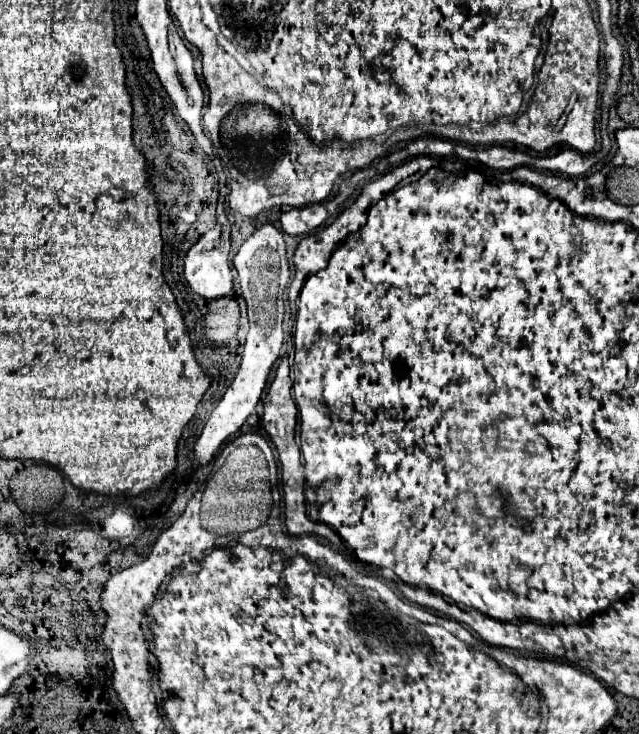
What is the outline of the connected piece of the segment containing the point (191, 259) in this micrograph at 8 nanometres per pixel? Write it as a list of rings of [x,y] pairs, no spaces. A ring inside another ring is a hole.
[[[219,206],[217,210],[217,224],[209,232],[205,232],[187,252],[185,258],[185,278],[189,286],[201,294],[203,298],[219,298],[227,296],[233,290],[233,276],[229,268],[229,250],[231,250],[231,236],[229,236],[229,220],[225,216],[225,210]]]

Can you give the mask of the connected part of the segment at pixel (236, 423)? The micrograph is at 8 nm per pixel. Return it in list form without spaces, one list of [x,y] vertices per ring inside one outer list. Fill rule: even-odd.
[[[263,224],[255,234],[251,234],[239,252],[233,258],[233,264],[239,272],[243,296],[247,302],[247,312],[249,312],[249,336],[245,342],[245,352],[241,360],[241,368],[233,380],[233,384],[227,388],[223,394],[221,402],[213,410],[211,418],[207,420],[201,438],[195,444],[195,456],[197,456],[197,466],[205,466],[213,460],[215,452],[221,448],[221,444],[239,432],[239,428],[245,424],[253,408],[257,406],[269,372],[273,368],[273,362],[279,358],[279,350],[283,346],[283,312],[285,312],[285,284],[289,282],[289,262],[287,262],[287,248],[283,234],[273,226],[273,224]]]

